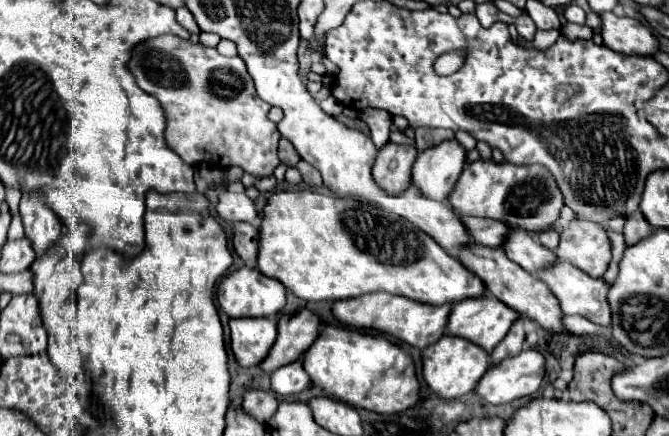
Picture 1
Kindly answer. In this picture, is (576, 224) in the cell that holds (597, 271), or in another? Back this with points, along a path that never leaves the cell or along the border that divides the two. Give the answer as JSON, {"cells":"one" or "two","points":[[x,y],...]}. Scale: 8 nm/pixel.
{"cells":"one","points":[[599,268]]}

